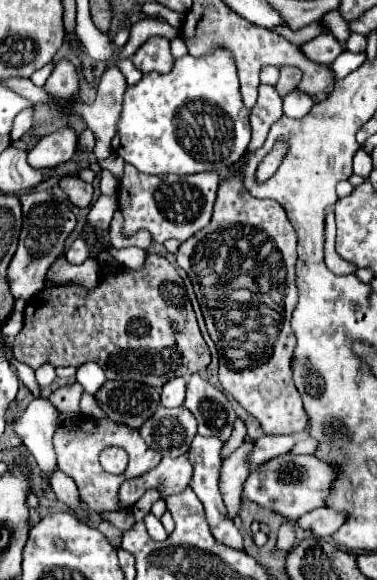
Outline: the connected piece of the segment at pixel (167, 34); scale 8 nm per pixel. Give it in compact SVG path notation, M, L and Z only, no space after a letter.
M142 18L136 24L130 26L130 38L126 42L126 46L122 46L118 50L118 60L124 58L132 58L136 54L136 50L150 38L150 36L164 36L168 40L176 38L180 34L178 28L168 26L168 22L156 20L156 18Z

